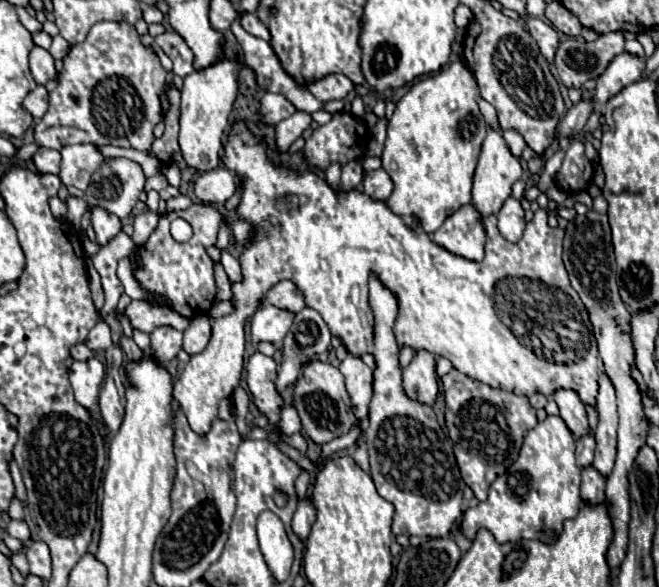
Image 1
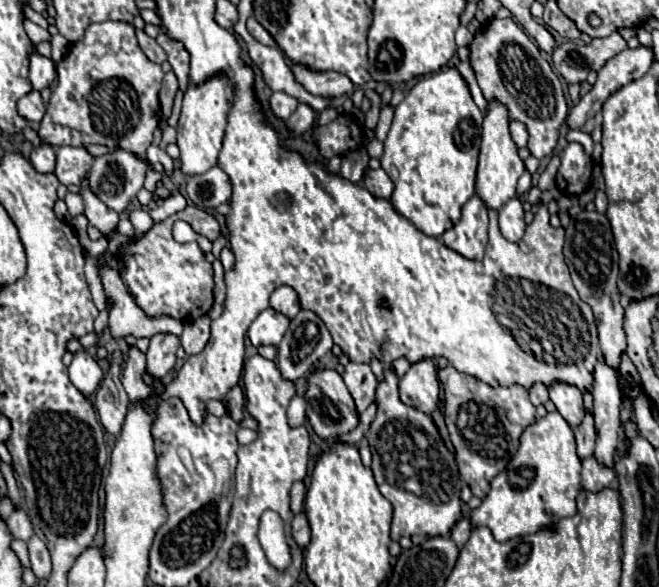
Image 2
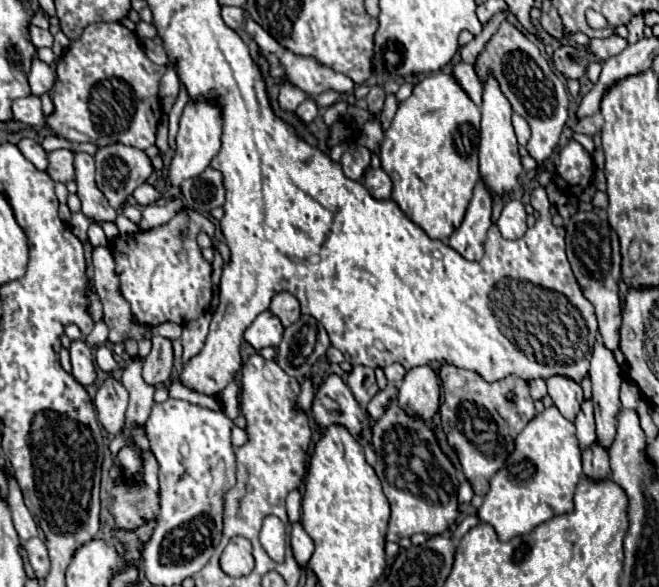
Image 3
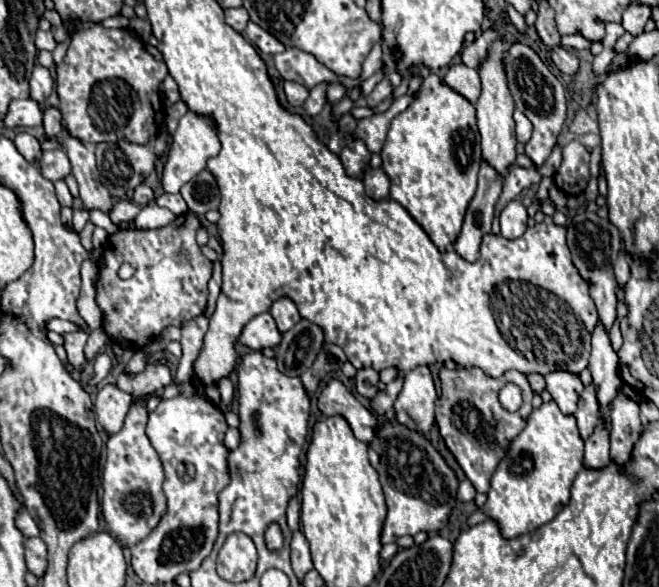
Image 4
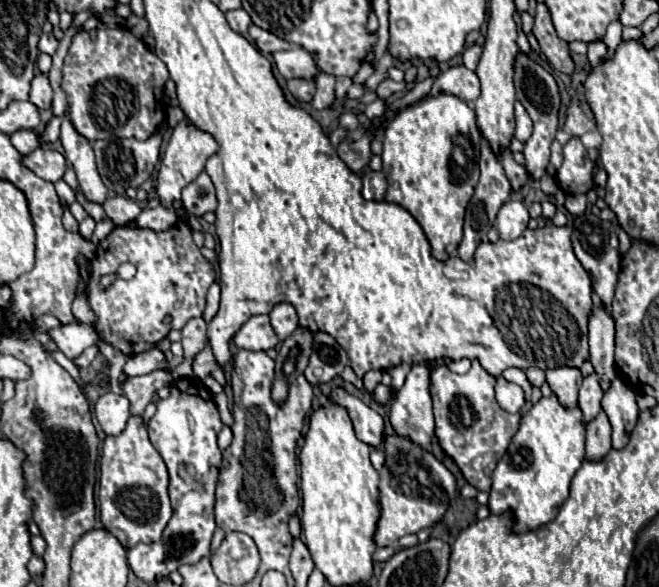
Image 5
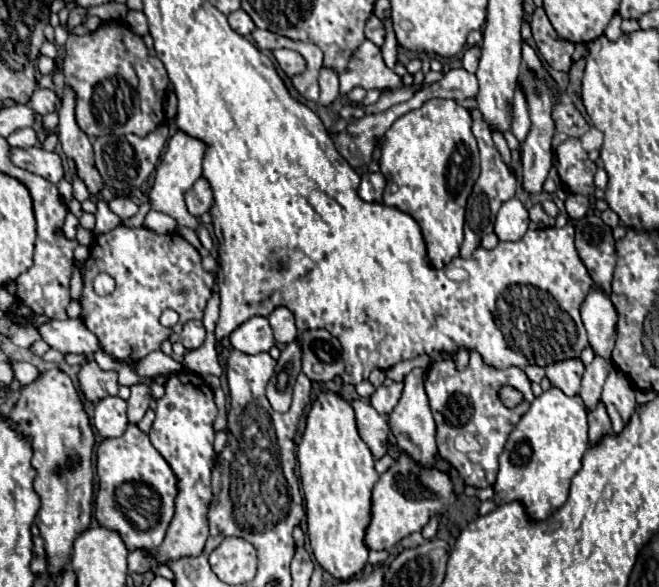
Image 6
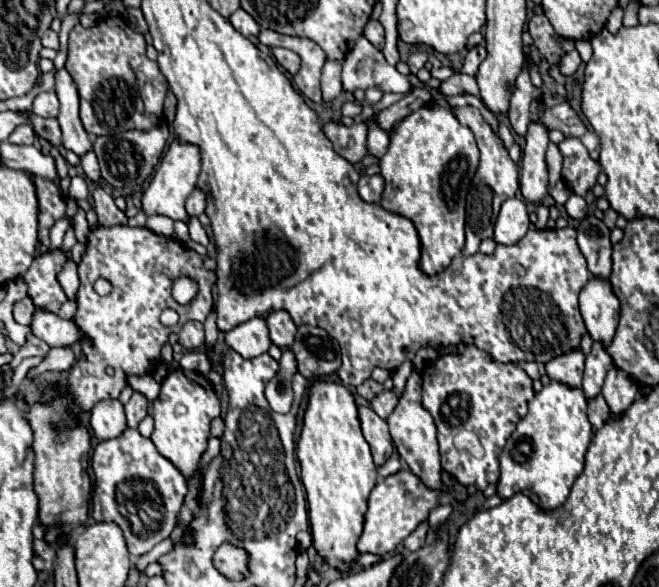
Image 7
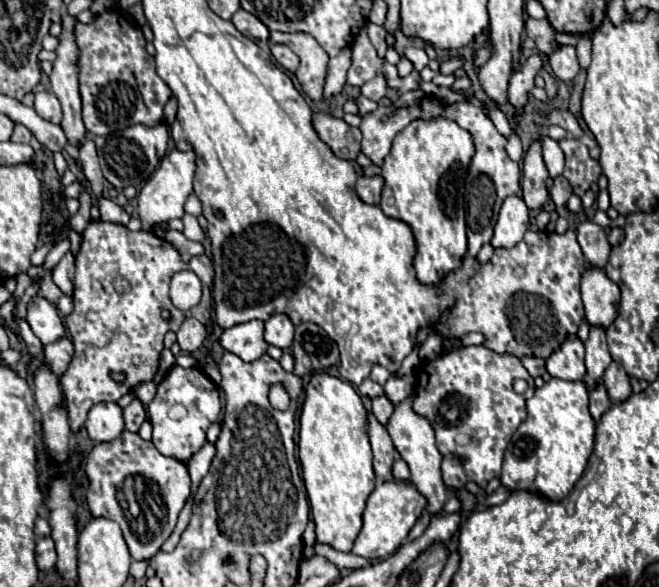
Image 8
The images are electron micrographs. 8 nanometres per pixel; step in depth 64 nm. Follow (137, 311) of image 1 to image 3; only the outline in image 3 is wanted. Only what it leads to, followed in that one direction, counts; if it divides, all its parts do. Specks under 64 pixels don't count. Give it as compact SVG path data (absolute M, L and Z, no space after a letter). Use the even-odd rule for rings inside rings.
M102 246L102 248L96 248L92 252L92 264L94 264L94 282L96 282L96 292L100 296L100 302L104 306L104 322L110 330L108 338L110 342L118 344L118 342L124 342L128 338L134 338L134 340L142 340L142 338L152 338L152 336L164 336L164 338L170 338L170 340L180 340L180 334L182 334L182 326L180 324L172 324L172 322L164 322L164 324L158 324L158 326L146 326L146 324L138 324L132 310L130 310L130 304L128 300L122 296L122 290L120 290L120 280L118 280L118 274L114 270L114 258L112 258L112 252L108 246Z

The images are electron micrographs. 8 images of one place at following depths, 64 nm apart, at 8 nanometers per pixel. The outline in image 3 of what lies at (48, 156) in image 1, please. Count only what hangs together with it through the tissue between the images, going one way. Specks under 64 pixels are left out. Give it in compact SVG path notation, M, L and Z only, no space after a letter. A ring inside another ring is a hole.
M22 138L18 148L38 170L46 170L48 168L48 152L40 144L36 144L30 138Z

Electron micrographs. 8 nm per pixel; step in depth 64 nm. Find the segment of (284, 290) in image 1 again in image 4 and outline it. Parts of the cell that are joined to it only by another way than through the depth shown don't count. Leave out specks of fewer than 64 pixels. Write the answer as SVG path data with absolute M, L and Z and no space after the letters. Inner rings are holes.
M278 298L272 308L270 308L270 314L274 316L276 320L276 326L280 332L286 332L288 328L292 328L298 320L300 320L300 314L298 314L298 308L296 304L290 300L290 298Z

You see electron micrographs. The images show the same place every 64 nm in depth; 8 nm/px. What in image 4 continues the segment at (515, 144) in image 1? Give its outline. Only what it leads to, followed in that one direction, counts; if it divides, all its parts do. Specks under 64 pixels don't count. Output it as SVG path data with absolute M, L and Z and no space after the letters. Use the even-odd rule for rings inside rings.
M514 110L514 122L516 122L516 138L518 138L518 142L526 144L530 140L530 134L532 134L532 122L520 110Z

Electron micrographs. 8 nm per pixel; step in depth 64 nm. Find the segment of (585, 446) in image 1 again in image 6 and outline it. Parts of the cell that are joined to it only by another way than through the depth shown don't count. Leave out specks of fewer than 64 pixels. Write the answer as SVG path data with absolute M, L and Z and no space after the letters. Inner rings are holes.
M596 356L594 362L586 368L586 372L582 376L582 390L580 390L580 398L586 406L586 410L594 410L596 404L600 402L602 386L604 386L604 380L610 370L612 370L612 364L600 356Z

